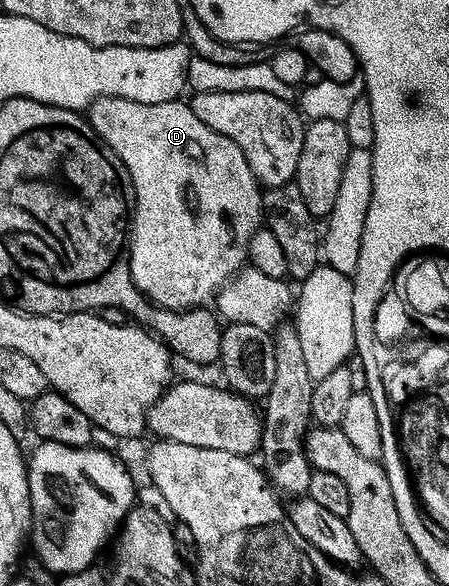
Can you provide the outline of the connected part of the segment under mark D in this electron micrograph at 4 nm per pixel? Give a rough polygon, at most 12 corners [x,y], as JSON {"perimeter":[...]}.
{"perimeter":[[98,97],[134,188],[128,264],[205,306],[264,221],[244,151],[182,99]]}

